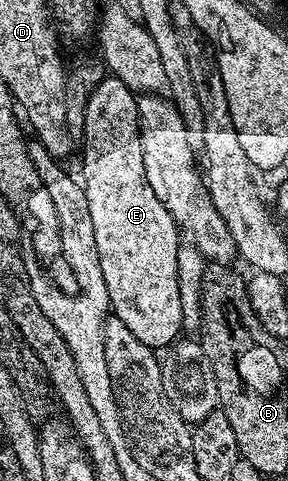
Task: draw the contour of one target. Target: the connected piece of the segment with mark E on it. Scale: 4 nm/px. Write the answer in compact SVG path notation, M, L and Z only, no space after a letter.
M105 77L88 94L88 104L84 106L82 186L86 193L86 205L90 205L90 218L94 220L94 245L98 245L98 261L102 265L102 277L106 277L111 314L120 319L122 325L126 325L126 329L142 341L142 345L164 349L177 342L184 324L182 297L178 297L178 249L182 246L182 232L174 217L170 217L166 205L154 197L150 181L146 181L137 98L137 92L131 91L115 77Z

